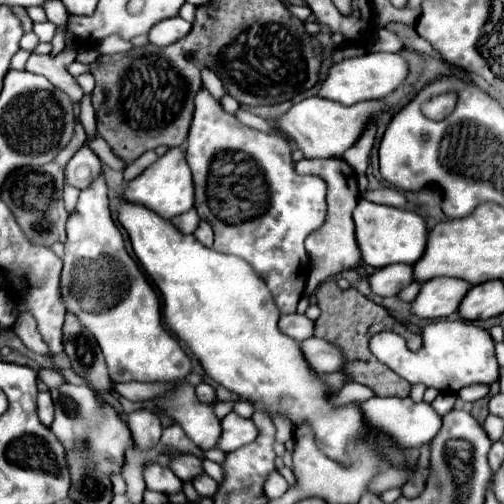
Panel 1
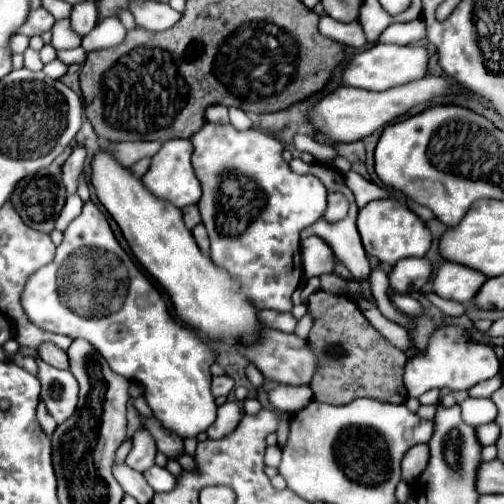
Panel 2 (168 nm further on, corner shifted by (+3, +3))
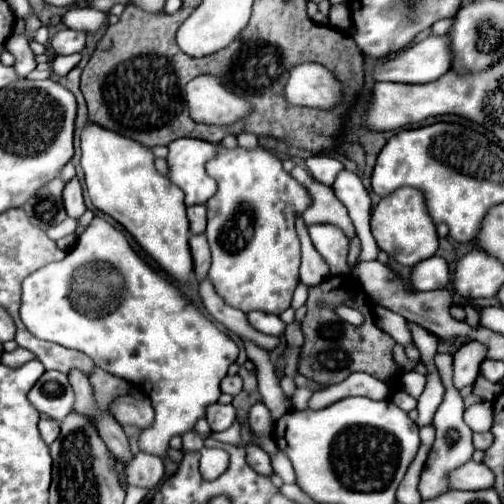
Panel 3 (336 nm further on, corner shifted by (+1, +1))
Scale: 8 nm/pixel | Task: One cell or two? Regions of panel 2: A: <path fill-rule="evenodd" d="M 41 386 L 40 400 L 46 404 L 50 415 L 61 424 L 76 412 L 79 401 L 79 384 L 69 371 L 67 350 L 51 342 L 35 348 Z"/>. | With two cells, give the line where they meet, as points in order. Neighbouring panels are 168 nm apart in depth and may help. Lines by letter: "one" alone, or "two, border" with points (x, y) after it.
A: two, border (38, 359), (58, 368), (68, 370)

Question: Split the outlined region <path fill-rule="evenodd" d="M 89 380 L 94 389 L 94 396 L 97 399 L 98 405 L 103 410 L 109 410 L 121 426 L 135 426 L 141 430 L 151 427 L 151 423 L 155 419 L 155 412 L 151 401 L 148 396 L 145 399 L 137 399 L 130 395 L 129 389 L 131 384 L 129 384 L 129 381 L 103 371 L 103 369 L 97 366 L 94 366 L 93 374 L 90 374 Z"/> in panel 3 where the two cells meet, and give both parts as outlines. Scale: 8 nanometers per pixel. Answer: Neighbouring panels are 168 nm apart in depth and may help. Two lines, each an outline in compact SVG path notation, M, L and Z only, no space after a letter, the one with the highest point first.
M94 366L93 374L90 374L89 380L94 389L95 399L103 410L109 410L109 405L114 402L115 398L129 394L131 386L129 381L103 371L97 366Z
M130 394L121 395L110 403L109 412L121 426L135 426L141 430L151 427L155 419L154 408L148 396L137 399Z

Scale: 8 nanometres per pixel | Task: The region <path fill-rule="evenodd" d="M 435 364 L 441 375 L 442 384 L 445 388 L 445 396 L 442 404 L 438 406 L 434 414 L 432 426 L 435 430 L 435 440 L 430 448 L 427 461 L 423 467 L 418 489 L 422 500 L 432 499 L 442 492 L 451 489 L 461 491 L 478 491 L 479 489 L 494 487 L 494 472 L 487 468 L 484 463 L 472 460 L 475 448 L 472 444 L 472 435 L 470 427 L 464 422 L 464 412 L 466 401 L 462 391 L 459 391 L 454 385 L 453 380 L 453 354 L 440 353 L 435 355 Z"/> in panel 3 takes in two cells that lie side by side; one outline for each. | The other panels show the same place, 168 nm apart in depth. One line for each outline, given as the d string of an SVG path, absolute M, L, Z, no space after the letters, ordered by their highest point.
M438 352L435 355L435 364L441 375L442 384L444 384L445 396L434 414L433 423L431 423L435 430L435 440L430 448L422 473L420 473L420 481L418 481L418 492L422 500L432 499L441 495L442 492L450 490L451 487L447 486L447 475L456 467L472 460L472 454L475 451L472 444L473 432L463 418L467 403L464 401L462 391L459 391L454 385L453 354Z
M473 460L456 467L447 475L447 486L461 491L478 491L494 487L494 472L484 463Z

